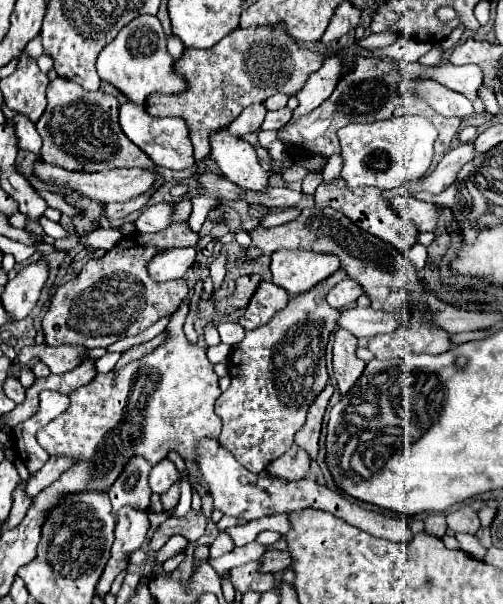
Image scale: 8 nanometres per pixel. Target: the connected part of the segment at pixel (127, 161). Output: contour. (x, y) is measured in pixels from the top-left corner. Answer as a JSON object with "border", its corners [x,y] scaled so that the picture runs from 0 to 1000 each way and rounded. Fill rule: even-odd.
{"border":[[[113,129],[93,146],[93,179],[78,202],[70,205],[82,228],[85,228],[85,265],[109,275],[121,275],[129,281],[153,281],[153,285],[201,285],[221,278],[292,278],[308,288],[308,305],[280,325],[256,331],[256,334],[233,334],[213,341],[213,361],[217,364],[241,364],[252,354],[280,348],[308,315],[320,311],[328,301],[324,288],[312,285],[312,275],[304,265],[292,262],[292,255],[276,252],[260,232],[245,222],[237,209],[237,169],[229,159],[209,156],[201,149],[173,152],[157,146],[153,139],[141,139],[141,132]]]}

